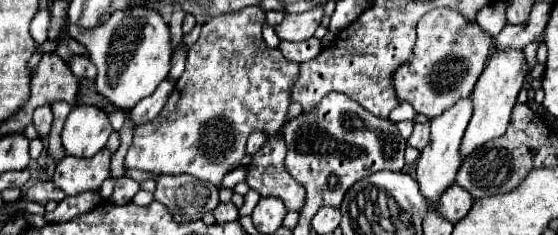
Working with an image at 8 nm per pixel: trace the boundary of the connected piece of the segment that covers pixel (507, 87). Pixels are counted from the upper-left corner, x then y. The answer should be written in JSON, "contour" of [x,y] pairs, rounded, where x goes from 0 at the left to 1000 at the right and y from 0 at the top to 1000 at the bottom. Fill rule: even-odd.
{"contour":[[[884,213],[873,255],[869,298],[862,306],[851,374],[848,374],[848,494],[837,536],[837,562],[826,604],[826,664],[841,664],[855,621],[901,579],[912,528],[916,468],[927,434],[927,400],[937,366],[944,315],[944,255],[937,213]]]}

